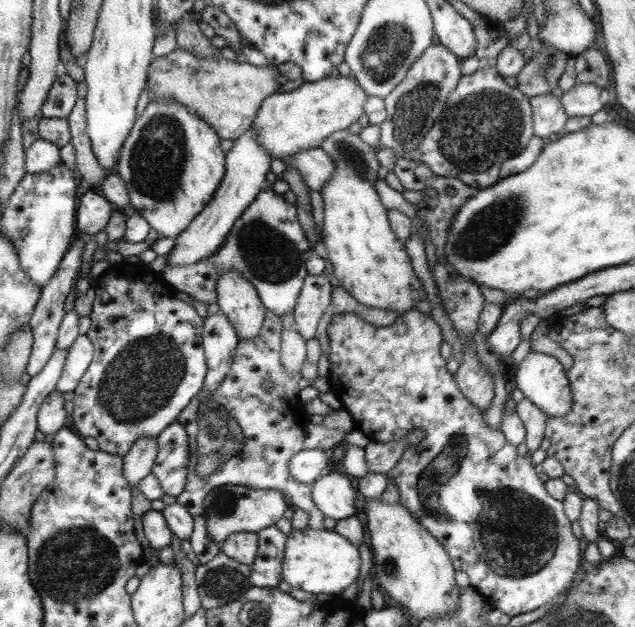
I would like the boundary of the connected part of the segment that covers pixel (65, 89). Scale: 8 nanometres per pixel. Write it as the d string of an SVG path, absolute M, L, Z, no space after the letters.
M59 72L46 94L46 100L40 108L42 118L65 118L76 101L76 81L67 73Z

